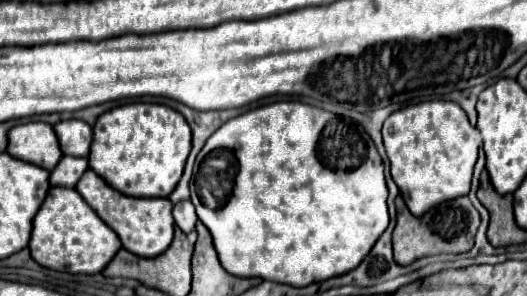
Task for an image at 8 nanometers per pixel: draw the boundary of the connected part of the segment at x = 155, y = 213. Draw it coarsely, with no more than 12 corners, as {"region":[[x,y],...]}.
{"region":[[86,170],[88,206],[136,256],[162,254],[174,236],[168,198],[132,198]]}

